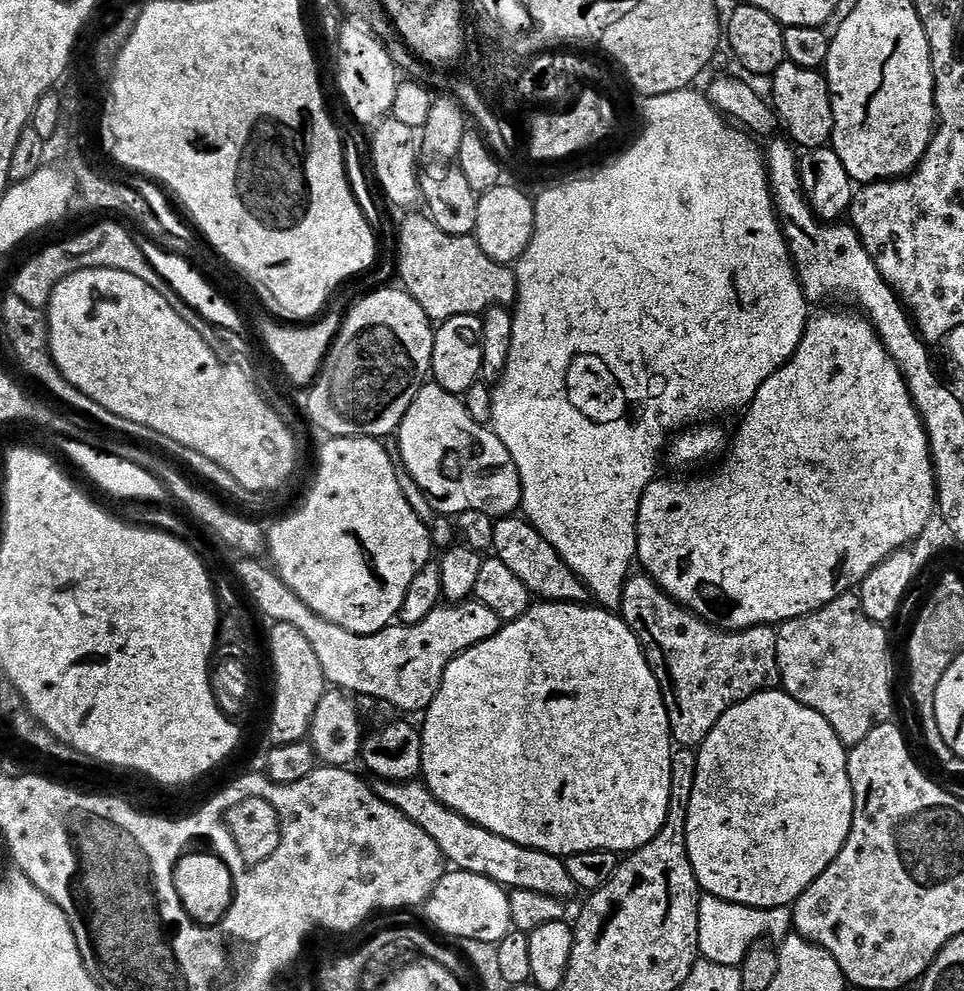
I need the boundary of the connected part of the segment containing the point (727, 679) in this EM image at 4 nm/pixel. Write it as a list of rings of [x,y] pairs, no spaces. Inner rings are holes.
[[[629,575],[624,584],[619,615],[624,617],[624,621],[640,639],[640,645],[644,647],[648,661],[656,672],[668,707],[673,741],[686,748],[699,749],[710,730],[714,730],[714,726],[722,718],[722,714],[726,714],[726,710],[730,710],[735,704],[741,704],[746,698],[775,689],[780,684],[777,629],[763,624],[757,628],[725,630],[715,624],[709,624],[700,616],[695,616],[683,604],[679,604],[673,596],[668,596],[651,576],[636,575]]]

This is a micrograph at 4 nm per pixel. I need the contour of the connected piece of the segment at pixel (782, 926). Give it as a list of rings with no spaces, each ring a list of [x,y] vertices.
[[[707,894],[700,897],[698,914],[699,955],[722,966],[739,968],[748,952],[765,938],[780,942],[793,931],[792,908],[747,908]]]

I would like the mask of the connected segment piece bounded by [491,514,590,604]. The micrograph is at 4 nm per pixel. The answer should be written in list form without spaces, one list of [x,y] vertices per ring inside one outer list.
[[[523,515],[501,516],[495,521],[491,551],[495,559],[506,562],[510,571],[522,578],[533,597],[541,601],[582,604],[589,599],[590,593],[582,578],[578,578],[574,570],[570,570],[570,566],[560,557],[558,550],[554,550],[554,546],[550,546],[550,542],[546,542],[546,538]]]

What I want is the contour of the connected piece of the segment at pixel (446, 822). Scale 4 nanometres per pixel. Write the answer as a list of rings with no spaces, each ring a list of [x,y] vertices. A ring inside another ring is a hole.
[[[419,779],[414,780],[382,780],[374,784],[378,798],[382,798],[390,806],[394,806],[410,822],[422,826],[434,842],[438,842],[438,850],[442,850],[445,861],[459,871],[470,874],[482,874],[503,888],[530,890],[538,894],[553,896],[556,900],[567,901],[568,896],[578,892],[578,885],[570,874],[567,863],[554,854],[546,854],[542,850],[534,850],[526,846],[518,846],[518,842],[510,842],[498,834],[490,834],[482,826],[470,822],[462,814],[450,810],[428,789],[428,785]]]

